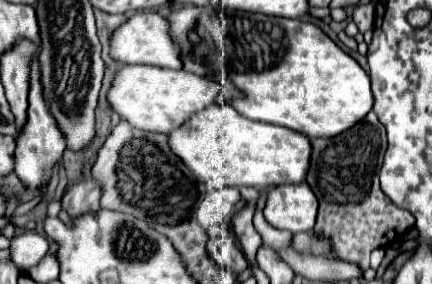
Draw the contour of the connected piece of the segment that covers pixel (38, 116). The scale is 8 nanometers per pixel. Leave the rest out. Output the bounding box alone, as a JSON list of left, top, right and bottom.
[16,54,66,190]

